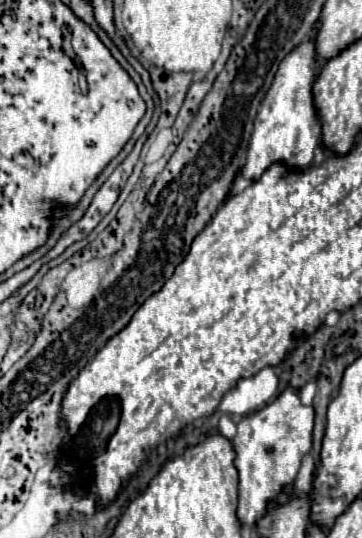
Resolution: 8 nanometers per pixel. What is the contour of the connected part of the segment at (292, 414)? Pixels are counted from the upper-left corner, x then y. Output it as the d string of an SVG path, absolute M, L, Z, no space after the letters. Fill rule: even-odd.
M285 388L271 404L245 416L237 424L233 438L235 446L235 468L239 472L239 508L237 516L241 522L257 522L267 508L267 500L275 498L285 502L285 488L293 484L301 458L311 450L313 432L313 408L299 402L295 388Z

